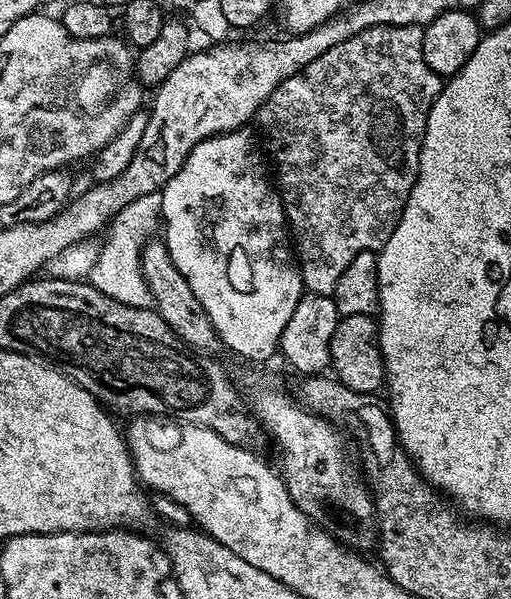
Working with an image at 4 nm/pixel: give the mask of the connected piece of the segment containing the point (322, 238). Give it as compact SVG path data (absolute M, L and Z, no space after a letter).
M378 25L361 31L361 35L353 35L353 39L345 39L345 43L337 43L337 47L325 51L321 59L313 59L313 63L309 63L297 75L285 79L285 83L277 86L273 95L269 95L267 102L259 108L257 122L259 121L260 127L263 128L263 133L267 136L267 145L271 148L271 161L275 164L273 177L277 182L279 198L283 201L283 213L287 217L293 252L297 258L299 271L303 274L303 288L308 294L332 296L337 287L337 279L341 279L341 271L345 271L345 267L349 267L349 263L353 263L353 259L361 255L361 251L375 253L382 249L389 235L393 235L419 174L419 156L427 116L443 86L444 82L439 74L431 70L429 63L425 63L423 29L420 26Z

